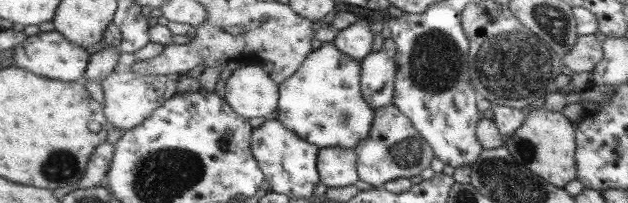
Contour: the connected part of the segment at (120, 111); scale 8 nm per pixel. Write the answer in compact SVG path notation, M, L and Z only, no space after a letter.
M152 42L146 43L138 51L119 53L114 69L101 81L100 87L103 93L105 120L120 132L133 129L140 125L152 112L161 107L166 100L174 96L176 92L177 75L139 75L131 72L131 65L140 60L156 57L165 45Z

